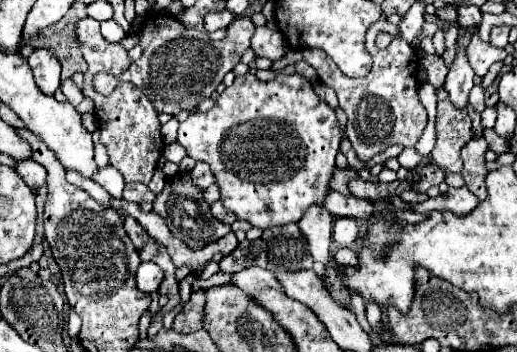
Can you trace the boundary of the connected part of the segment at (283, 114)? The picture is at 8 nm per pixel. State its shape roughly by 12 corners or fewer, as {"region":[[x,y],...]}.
{"region":[[237,76],[177,142],[267,230],[323,202],[341,130],[303,76]]}

